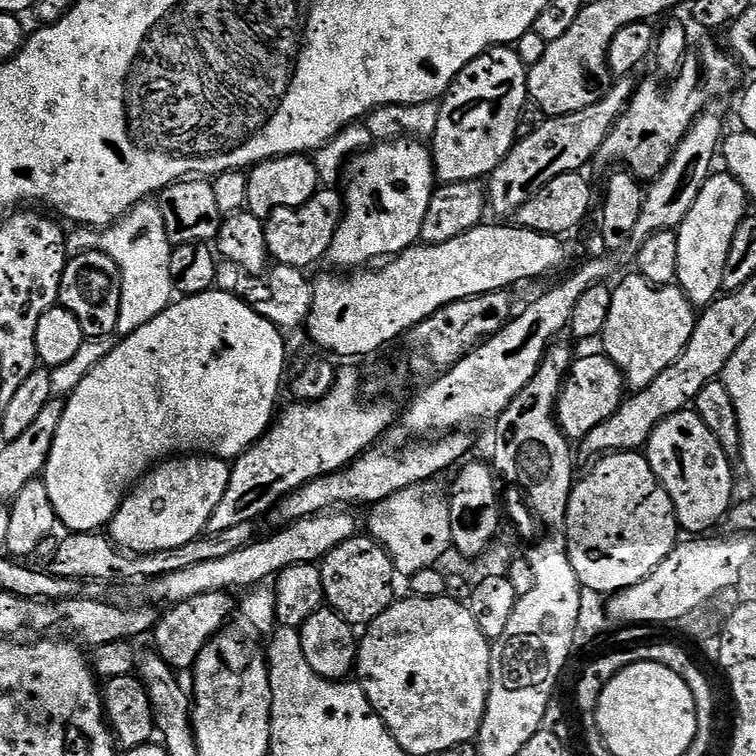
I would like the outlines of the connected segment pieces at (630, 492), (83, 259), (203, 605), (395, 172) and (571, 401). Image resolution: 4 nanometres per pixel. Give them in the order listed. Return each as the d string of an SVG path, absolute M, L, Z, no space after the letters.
M609 452L593 464L588 476L572 485L568 549L581 585L589 593L611 594L642 582L672 553L678 543L678 525L670 494L654 474L647 455Z
M80 251L84 252L78 253L77 256L75 253L64 266L59 303L66 310L70 310L70 314L74 314L74 318L78 318L85 337L111 337L118 326L118 314L122 302L120 271L114 258L110 258L105 252Z
M231 591L211 592L210 594L198 594L195 598L186 598L186 602L178 602L177 604L171 605L171 607L167 609L168 613L166 613L165 616L163 613L156 621L156 627L154 629L156 645L154 645L154 648L158 655L174 670L181 670L180 668L191 669L196 663L198 654L202 654L204 647L220 633L220 629L223 628L225 624L233 619L238 604L235 599L232 601L232 596L233 593Z
M415 138L373 143L367 152L352 157L346 169L346 184L347 180L348 189L343 189L342 192L344 217L334 234L334 242L330 242L326 257L327 263L330 262L336 267L333 269L360 270L373 262L380 262L405 252L420 240L422 221L426 219L426 210L430 210L430 198L438 187L436 168L432 165L432 150L427 143Z
M603 354L597 356L584 356L573 359L568 376L560 391L560 397L556 403L556 422L564 431L569 441L583 441L594 426L606 422L626 399L626 385L624 375L614 366L614 362Z

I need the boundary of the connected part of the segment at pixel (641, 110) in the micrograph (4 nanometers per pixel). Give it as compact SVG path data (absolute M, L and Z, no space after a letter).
M704 44L700 48L700 61L686 59L678 75L669 83L673 84L669 86L668 93L656 88L654 81L641 79L632 101L606 134L598 153L599 159L616 164L612 166L623 166L641 182L655 180L662 170L666 170L670 158L693 122L711 105L708 103L719 96L728 96L736 87L741 87L736 68L738 64L735 59L726 54L720 56L714 45Z

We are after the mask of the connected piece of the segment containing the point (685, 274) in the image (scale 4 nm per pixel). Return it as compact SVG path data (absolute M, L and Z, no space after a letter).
M727 171L719 172L708 177L694 206L690 206L690 214L686 214L676 232L678 270L675 283L688 295L688 301L694 306L707 306L721 295L726 254L730 254L730 242L734 242L734 230L738 230L750 207L749 198L742 185Z

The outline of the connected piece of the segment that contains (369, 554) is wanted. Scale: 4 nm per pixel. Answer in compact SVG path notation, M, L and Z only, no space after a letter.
M371 535L351 536L342 546L330 550L320 561L322 586L327 607L333 608L342 619L353 626L367 626L378 619L394 602L392 583L398 580L392 556Z

